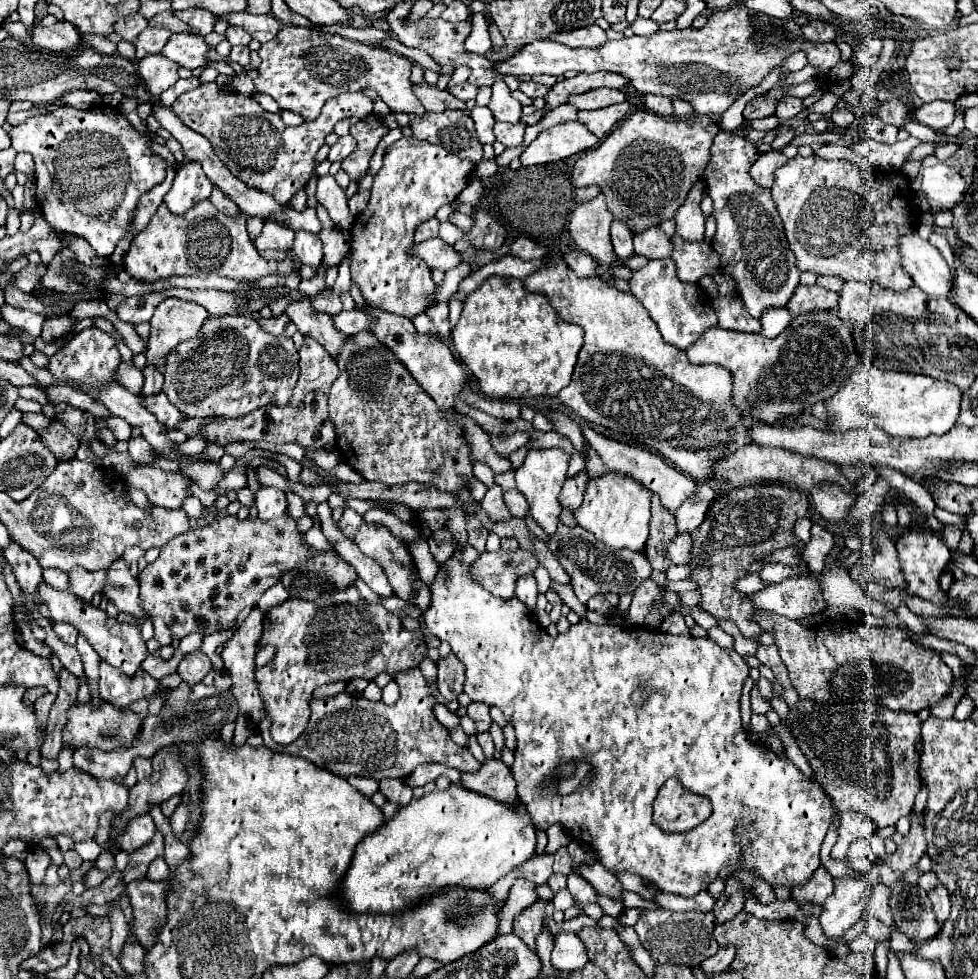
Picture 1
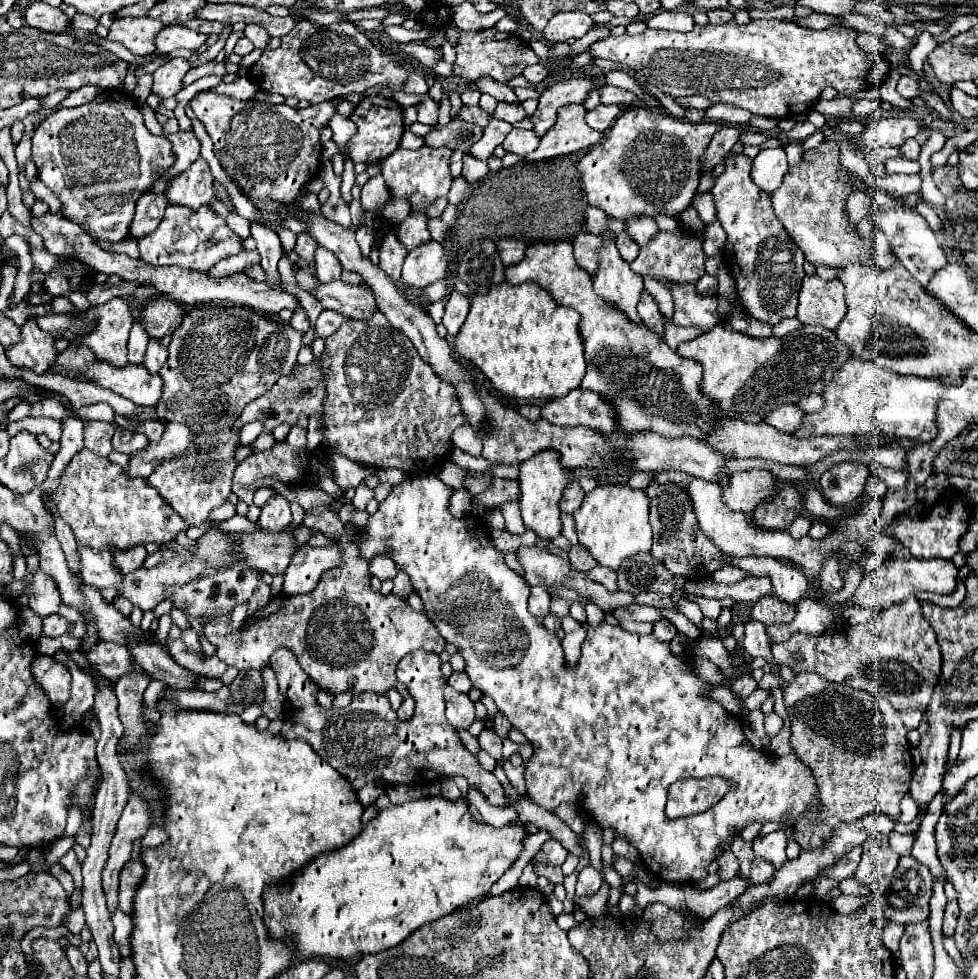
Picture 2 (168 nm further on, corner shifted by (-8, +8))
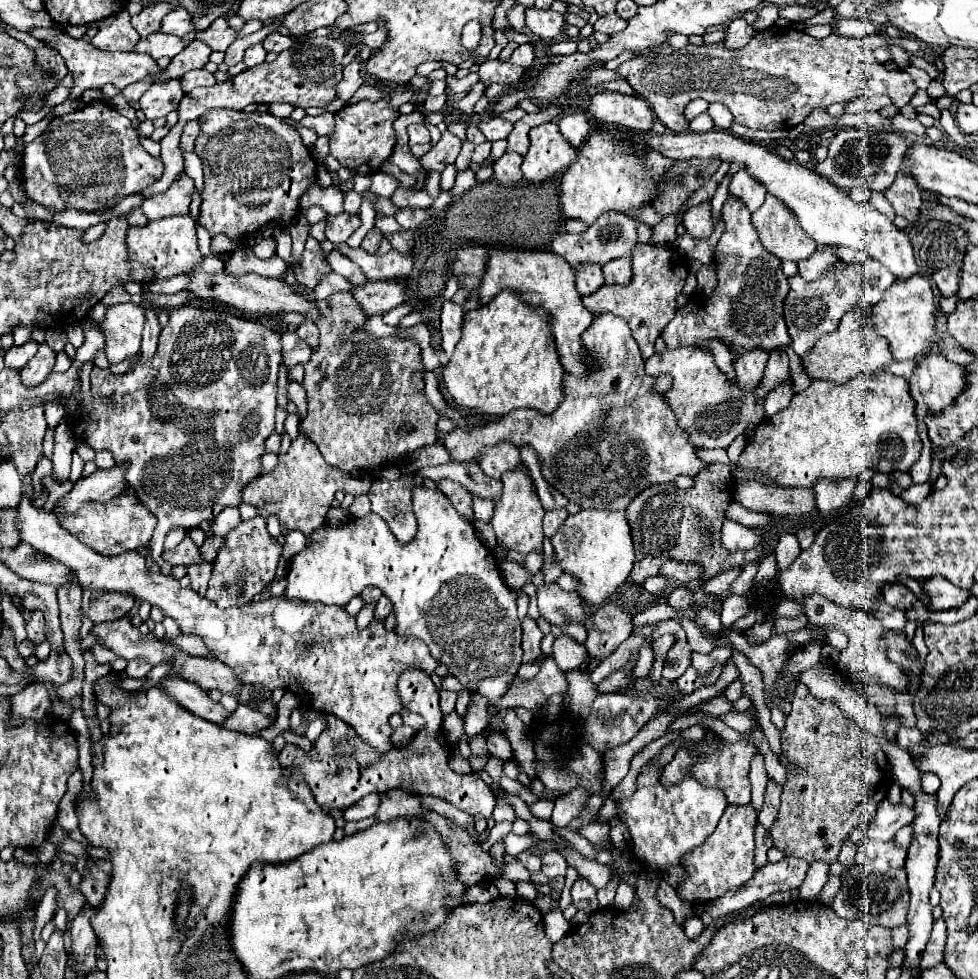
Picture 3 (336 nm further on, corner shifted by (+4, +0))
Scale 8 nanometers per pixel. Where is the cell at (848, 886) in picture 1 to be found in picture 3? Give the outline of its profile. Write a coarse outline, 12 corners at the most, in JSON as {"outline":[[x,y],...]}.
{"outline":[[865,839],[855,861],[875,872],[903,867],[907,851],[893,841]]}

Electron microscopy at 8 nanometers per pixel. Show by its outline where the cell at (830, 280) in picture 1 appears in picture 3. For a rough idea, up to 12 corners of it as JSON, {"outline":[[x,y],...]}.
{"outline":[[825,245],[799,263],[799,275],[807,281],[829,271],[839,255],[835,245]]}

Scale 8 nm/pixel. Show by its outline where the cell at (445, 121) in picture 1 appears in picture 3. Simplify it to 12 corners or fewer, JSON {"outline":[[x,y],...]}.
{"outline":[[445,131],[419,163],[443,171],[461,151],[461,139]]}

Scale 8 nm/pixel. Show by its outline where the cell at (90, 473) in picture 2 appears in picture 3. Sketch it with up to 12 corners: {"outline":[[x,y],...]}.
{"outline":[[135,493],[59,521],[103,555],[145,549],[157,525]]}

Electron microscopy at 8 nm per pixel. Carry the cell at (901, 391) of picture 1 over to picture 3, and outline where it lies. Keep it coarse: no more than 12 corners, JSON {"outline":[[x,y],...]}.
{"outline":[[811,379],[739,457],[777,487],[921,453],[909,381]]}

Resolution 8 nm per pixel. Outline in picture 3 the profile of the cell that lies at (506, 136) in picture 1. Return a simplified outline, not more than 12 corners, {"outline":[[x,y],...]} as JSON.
{"outline":[[513,151],[503,153],[493,165],[493,179],[519,183],[523,157]]}

